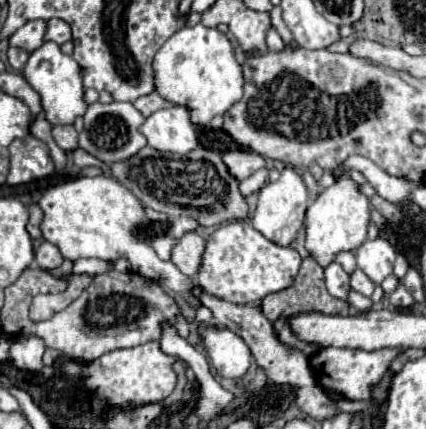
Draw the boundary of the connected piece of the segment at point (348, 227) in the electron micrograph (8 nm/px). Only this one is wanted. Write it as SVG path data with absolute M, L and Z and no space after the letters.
M342 175L332 187L324 189L306 211L306 249L318 265L326 267L340 251L356 251L368 237L370 225L370 199L360 191L360 185Z

